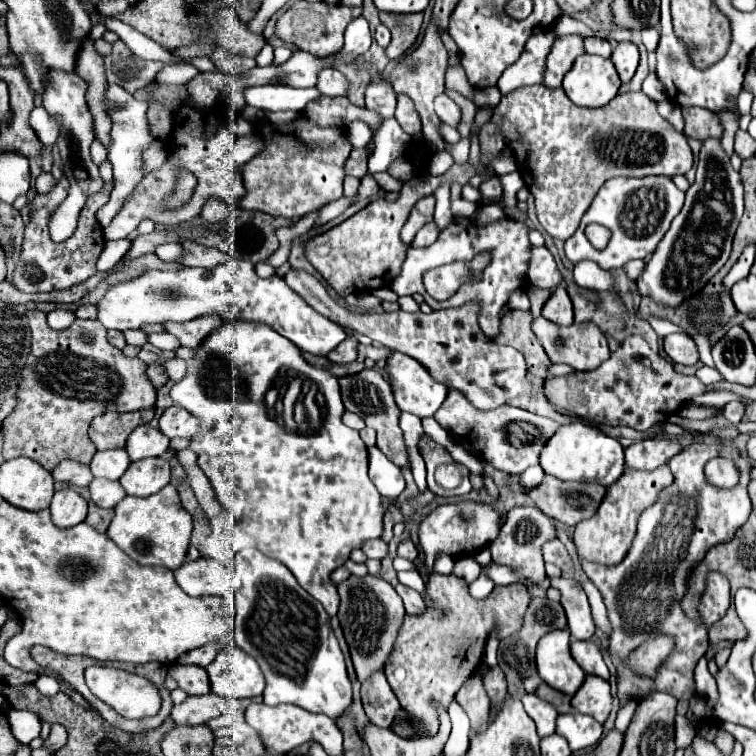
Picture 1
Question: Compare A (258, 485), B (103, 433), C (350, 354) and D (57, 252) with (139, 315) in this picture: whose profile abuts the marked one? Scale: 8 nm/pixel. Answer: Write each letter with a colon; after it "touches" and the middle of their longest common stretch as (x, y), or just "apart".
A: touches (268, 326)
B: apart
C: touches (336, 346)
D: apart

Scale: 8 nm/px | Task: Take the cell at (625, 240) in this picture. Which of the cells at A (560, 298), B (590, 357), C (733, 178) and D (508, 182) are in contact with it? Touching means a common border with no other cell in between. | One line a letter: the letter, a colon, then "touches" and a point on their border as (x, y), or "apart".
A: apart
B: apart
C: touches (670, 224)
D: apart

